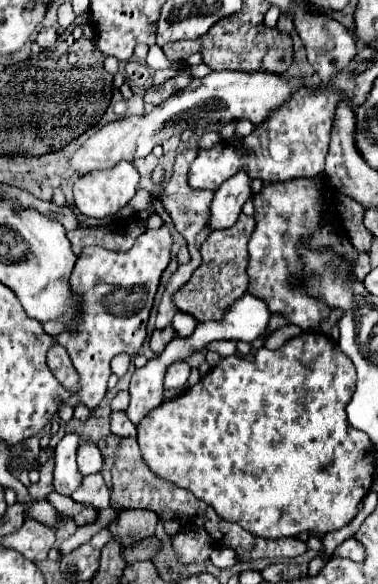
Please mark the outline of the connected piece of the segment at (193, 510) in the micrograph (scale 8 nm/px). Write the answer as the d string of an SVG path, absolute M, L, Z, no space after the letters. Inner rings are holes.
M123 439L121 445L117 447L117 459L111 469L113 473L113 489L111 489L111 507L121 507L121 509L151 509L155 511L163 523L165 531L175 535L179 533L179 527L183 525L193 525L205 529L215 541L221 541L223 545L235 549L239 561L249 563L255 559L273 559L273 557L297 557L307 553L307 543L297 539L297 537L287 537L287 539L265 539L265 537L255 537L253 533L245 533L235 521L223 521L223 517L215 515L215 509L207 505L205 501L199 501L191 491L179 489L177 485L171 485L171 481L163 481L147 469L143 461L143 453L137 445L135 439Z

